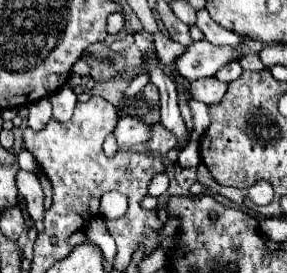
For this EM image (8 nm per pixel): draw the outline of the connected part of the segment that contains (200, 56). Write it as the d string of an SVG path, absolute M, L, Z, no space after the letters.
M241 37L241 43L237 47L229 47L229 45L211 45L209 41L201 39L201 41L193 41L185 53L181 53L173 65L175 71L179 75L183 75L187 81L199 79L199 77L215 77L215 73L219 69L223 69L223 65L237 61L239 59L239 47L247 45L247 37Z

